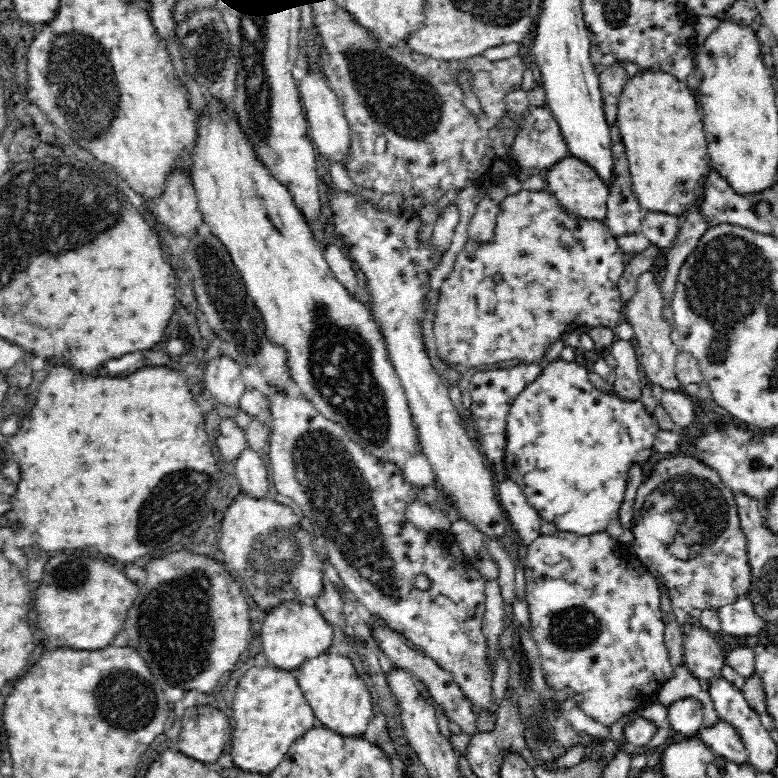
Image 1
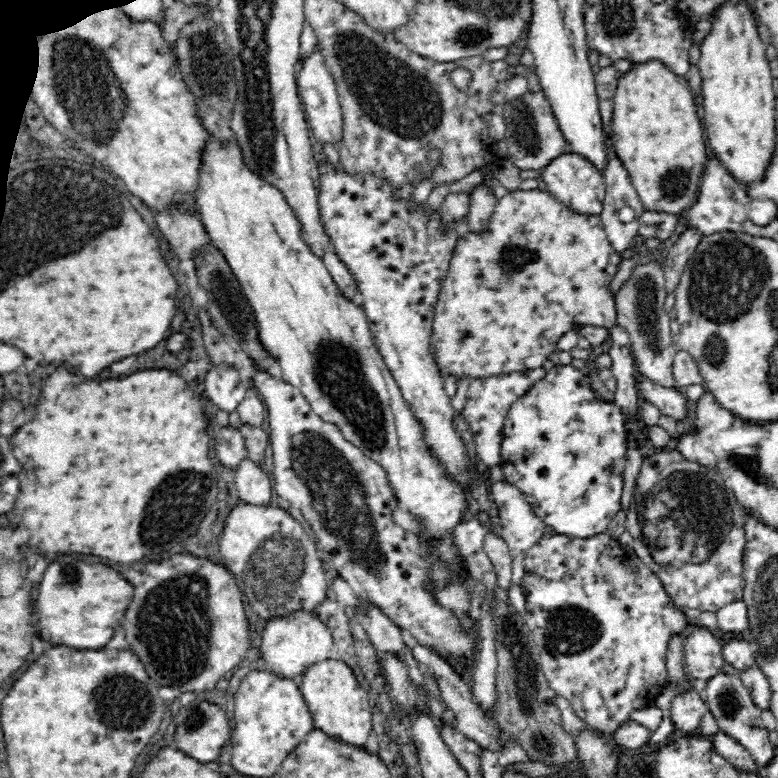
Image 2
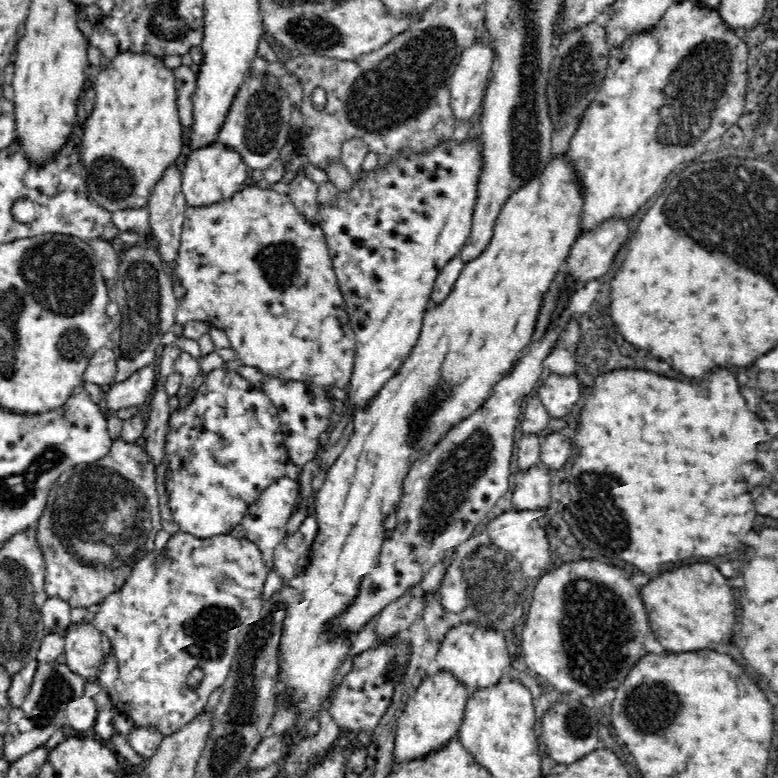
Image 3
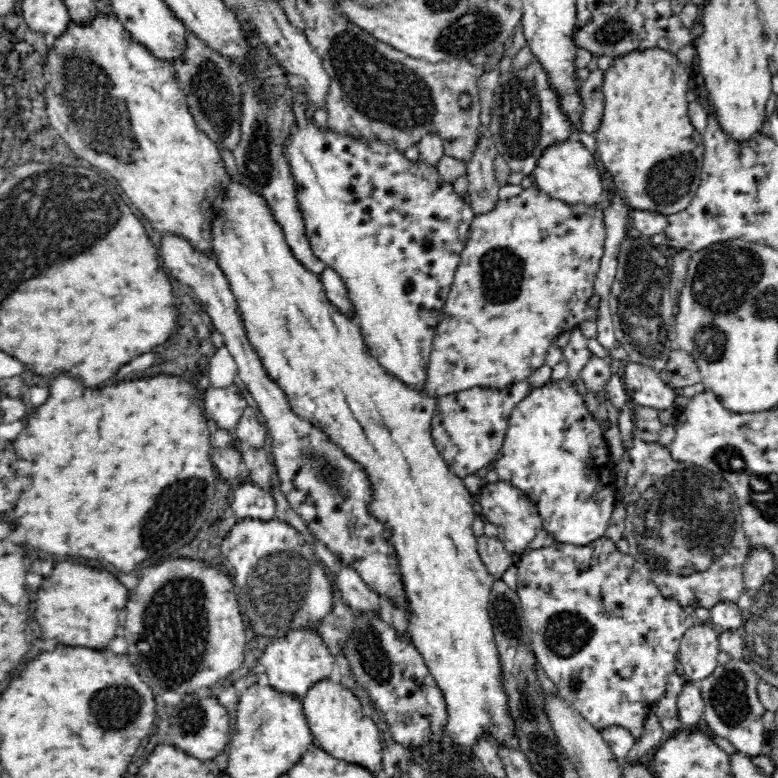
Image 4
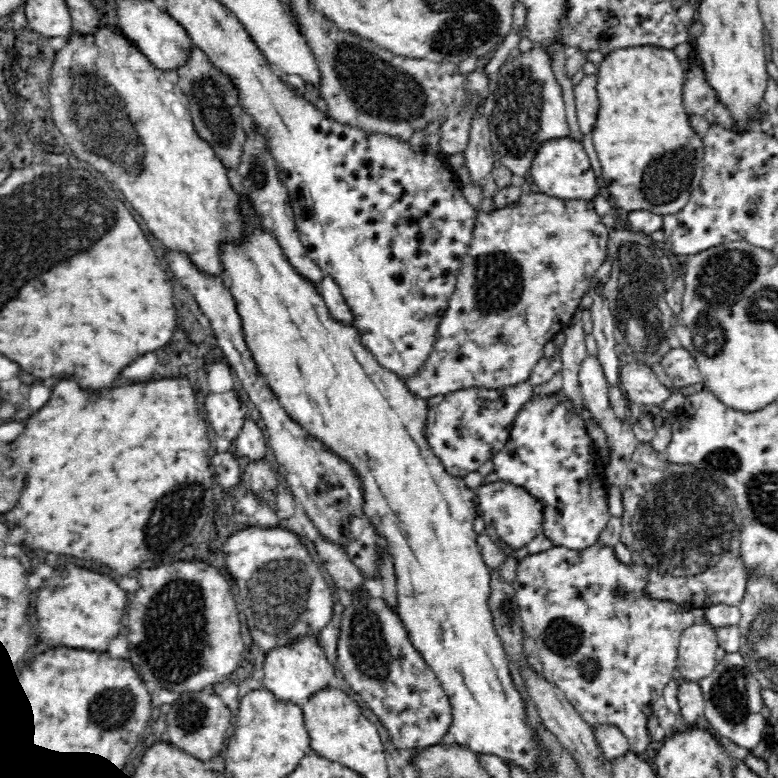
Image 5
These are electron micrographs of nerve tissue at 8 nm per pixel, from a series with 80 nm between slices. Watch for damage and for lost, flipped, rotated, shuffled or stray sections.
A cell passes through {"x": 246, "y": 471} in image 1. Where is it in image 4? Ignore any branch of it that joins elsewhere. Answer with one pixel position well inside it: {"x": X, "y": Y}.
{"x": 250, "y": 500}

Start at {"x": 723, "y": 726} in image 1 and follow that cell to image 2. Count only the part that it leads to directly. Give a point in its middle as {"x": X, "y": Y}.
{"x": 736, "y": 754}

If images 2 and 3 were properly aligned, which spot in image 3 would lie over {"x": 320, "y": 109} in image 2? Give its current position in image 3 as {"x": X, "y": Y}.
{"x": 465, "y": 106}

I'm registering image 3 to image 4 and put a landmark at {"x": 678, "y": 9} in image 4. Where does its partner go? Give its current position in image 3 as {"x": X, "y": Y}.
{"x": 107, "y": 6}

